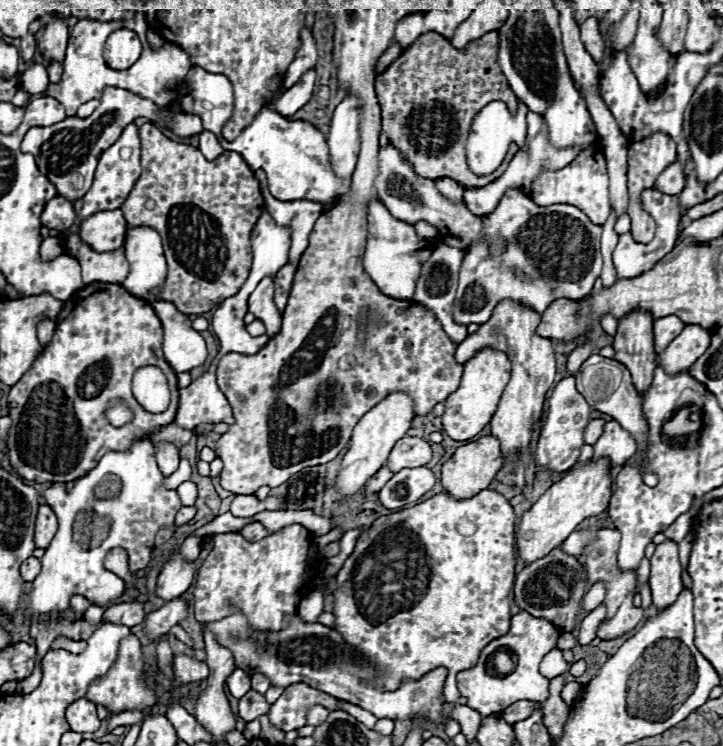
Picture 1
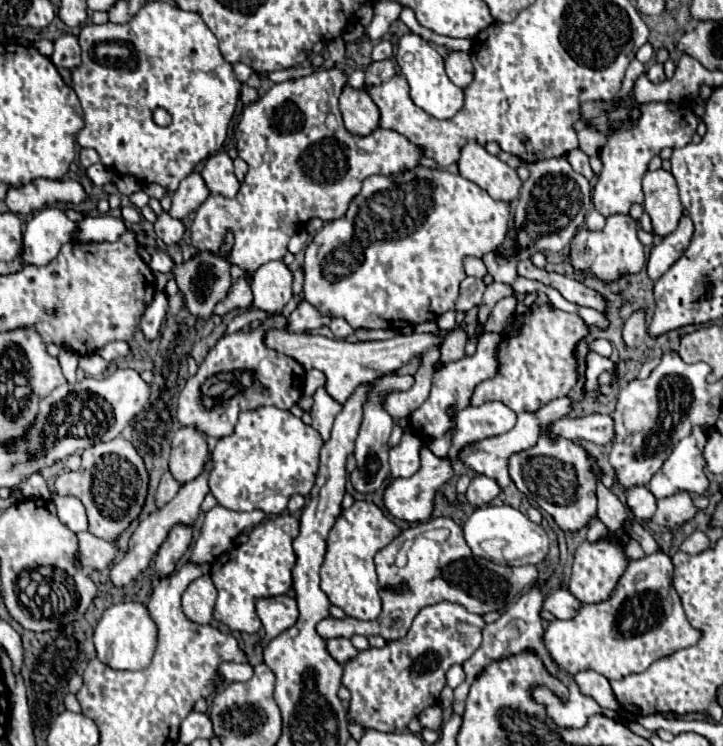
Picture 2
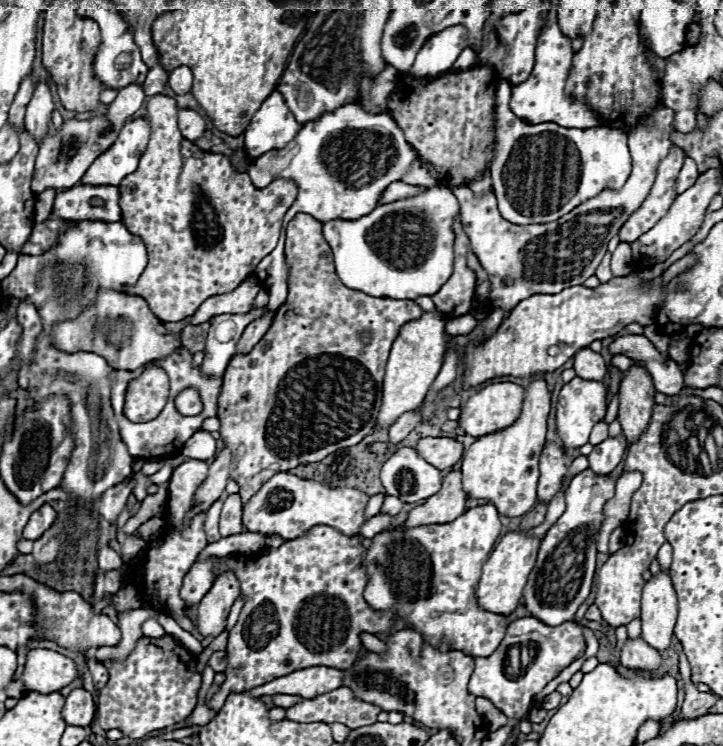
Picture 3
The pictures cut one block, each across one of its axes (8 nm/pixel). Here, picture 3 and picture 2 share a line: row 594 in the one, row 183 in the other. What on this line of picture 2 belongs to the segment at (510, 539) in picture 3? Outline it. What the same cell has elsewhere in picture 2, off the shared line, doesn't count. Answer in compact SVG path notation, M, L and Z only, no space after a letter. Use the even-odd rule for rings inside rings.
M466 142L456 164L462 178L484 188L494 200L510 202L518 198L522 180L516 170L498 160L498 156L486 152L486 148L478 146L478 142Z

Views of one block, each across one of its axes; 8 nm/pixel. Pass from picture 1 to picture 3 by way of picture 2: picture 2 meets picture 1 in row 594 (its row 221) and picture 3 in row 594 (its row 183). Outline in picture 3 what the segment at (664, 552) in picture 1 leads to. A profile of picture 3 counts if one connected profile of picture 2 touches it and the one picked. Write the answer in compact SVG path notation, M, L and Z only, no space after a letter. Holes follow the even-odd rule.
M660 572L646 582L642 592L642 640L654 650L664 652L672 640L676 614L678 602L672 580L666 572Z

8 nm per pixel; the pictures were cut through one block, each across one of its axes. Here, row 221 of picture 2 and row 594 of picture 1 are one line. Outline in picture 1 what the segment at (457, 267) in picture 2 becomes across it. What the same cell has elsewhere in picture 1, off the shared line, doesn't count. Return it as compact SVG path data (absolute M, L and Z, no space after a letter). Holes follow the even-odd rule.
M482 490L476 496L466 498L466 500L454 500L452 496L436 494L414 508L406 508L406 510L378 518L372 524L372 528L358 538L354 552L348 556L348 560L336 574L338 590L332 596L332 610L336 616L336 630L344 636L344 640L348 644L352 644L364 658L368 658L372 664L376 664L378 668L382 668L386 672L386 676L378 680L378 684L384 690L398 688L398 684L404 678L418 680L424 674L428 674L440 666L448 668L450 672L470 670L472 666L476 666L482 648L486 644L490 644L490 640L496 640L498 636L504 636L510 630L510 600L506 600L506 598L514 588L514 566L516 566L514 522L516 522L516 514L514 514L510 502L494 490Z

